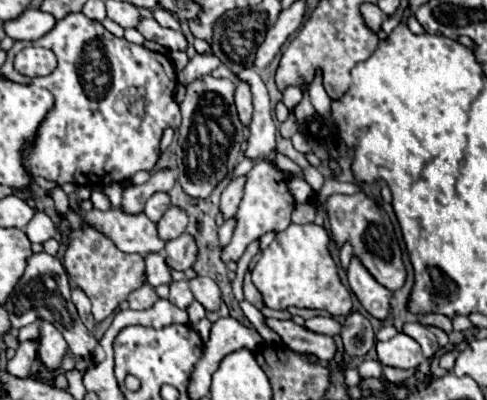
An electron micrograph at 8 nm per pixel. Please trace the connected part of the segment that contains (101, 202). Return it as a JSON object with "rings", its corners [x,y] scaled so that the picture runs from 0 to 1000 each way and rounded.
{"rings":[[[189,475],[185,505],[193,510],[197,525],[222,525],[226,520],[226,500],[222,500],[222,490],[209,475]]]}

